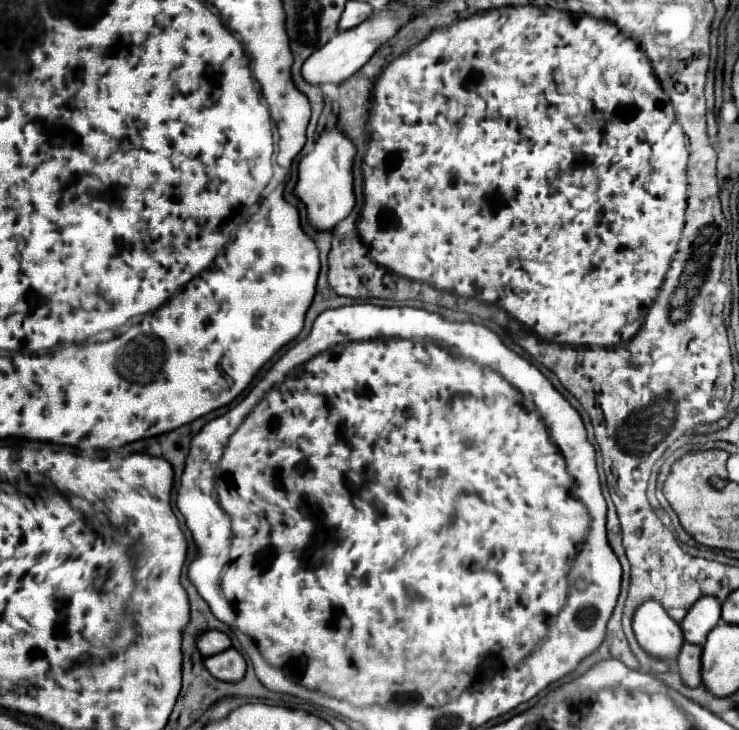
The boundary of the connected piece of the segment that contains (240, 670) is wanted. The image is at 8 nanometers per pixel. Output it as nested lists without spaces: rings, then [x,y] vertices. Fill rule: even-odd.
[[[223,650],[223,654],[213,654],[205,658],[205,668],[219,680],[237,682],[245,676],[245,658],[235,650]]]

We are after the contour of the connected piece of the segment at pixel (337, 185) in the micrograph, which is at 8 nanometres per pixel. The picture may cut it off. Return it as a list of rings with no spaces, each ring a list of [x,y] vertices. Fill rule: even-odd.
[[[335,126],[333,130],[325,130],[315,144],[315,150],[301,158],[299,162],[299,178],[293,188],[293,194],[305,204],[309,224],[315,230],[333,230],[337,222],[347,218],[355,206],[353,196],[353,176],[351,164],[355,156],[353,142]]]

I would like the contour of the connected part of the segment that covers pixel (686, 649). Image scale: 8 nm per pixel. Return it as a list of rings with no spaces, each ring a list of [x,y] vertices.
[[[683,642],[677,656],[677,672],[685,686],[701,686],[701,646]]]

